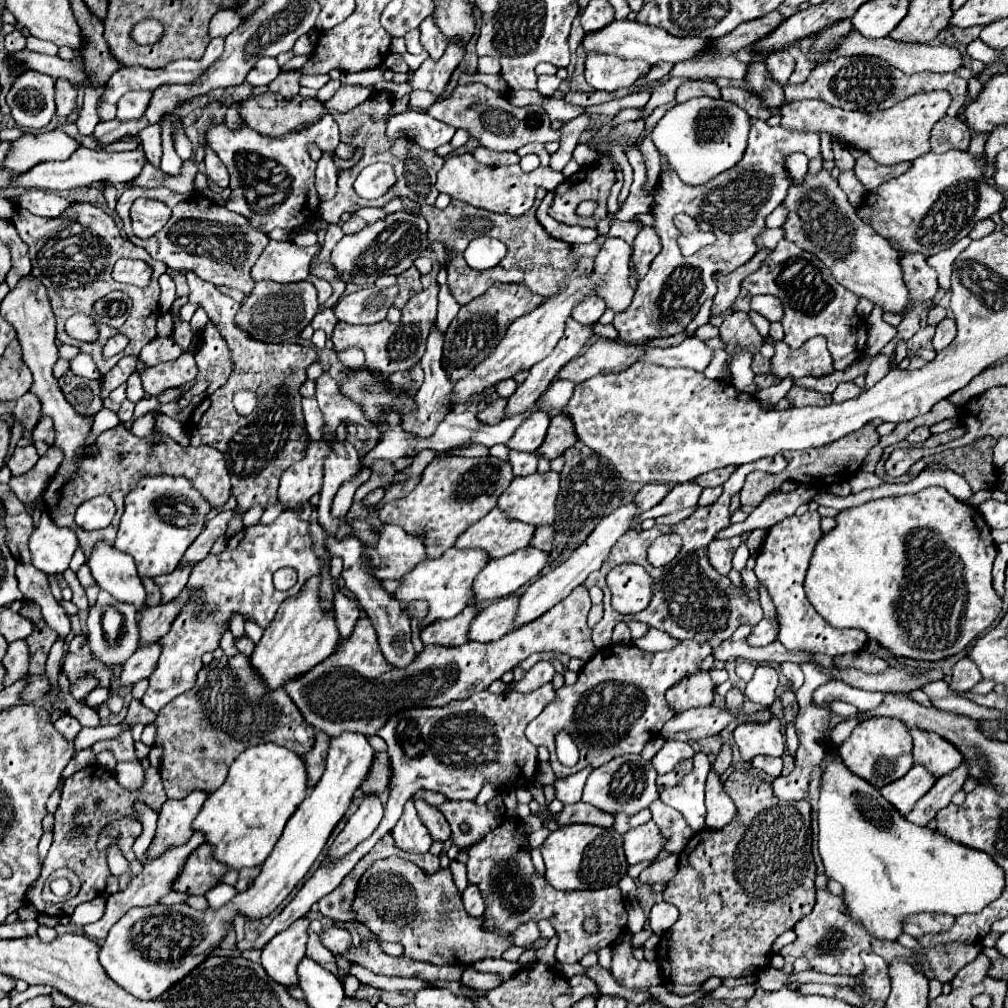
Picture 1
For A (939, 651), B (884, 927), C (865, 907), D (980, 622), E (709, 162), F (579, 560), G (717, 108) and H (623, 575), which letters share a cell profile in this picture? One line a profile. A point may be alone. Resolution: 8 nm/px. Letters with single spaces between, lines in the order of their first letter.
A D
B C
E G
F
H

